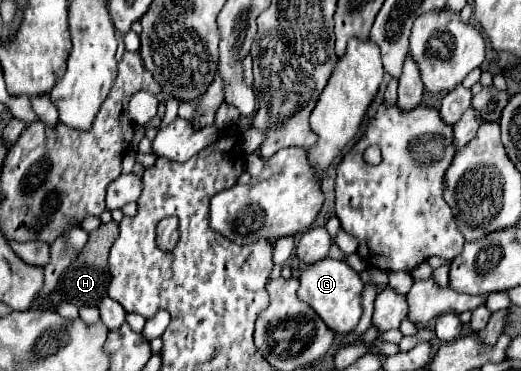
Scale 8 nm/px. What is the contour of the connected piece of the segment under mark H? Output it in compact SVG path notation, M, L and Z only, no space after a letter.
M115 221L101 225L99 229L89 233L87 245L79 253L79 257L69 265L69 269L59 277L57 287L47 297L51 301L51 305L65 301L65 303L73 303L75 307L97 307L101 303L101 299L107 295L107 287L109 287L109 271L107 271L109 249L115 243L117 235L119 235L119 225Z

